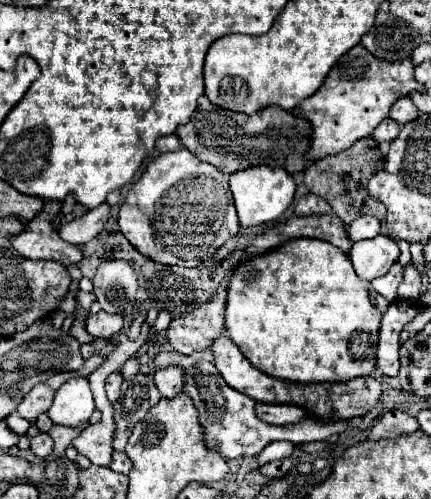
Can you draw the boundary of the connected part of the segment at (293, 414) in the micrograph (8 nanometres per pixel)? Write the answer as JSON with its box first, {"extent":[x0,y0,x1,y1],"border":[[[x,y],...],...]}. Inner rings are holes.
{"extent":[254,402,306,426],"border":[[[256,402],[254,406],[256,416],[268,424],[274,426],[286,426],[292,422],[298,422],[306,416],[306,412],[302,412],[302,408],[292,406],[292,404],[264,404],[264,402]]]}

